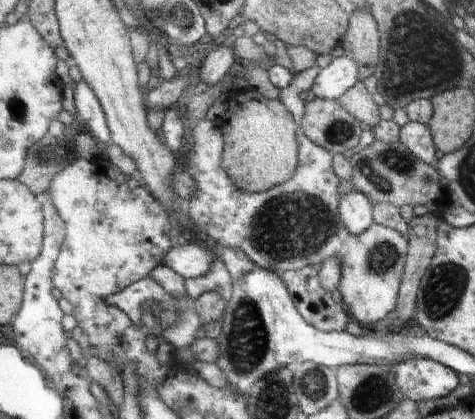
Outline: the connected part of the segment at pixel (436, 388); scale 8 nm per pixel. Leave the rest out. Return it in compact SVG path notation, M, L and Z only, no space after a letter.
M405 357L389 369L407 398L416 403L447 396L459 386L457 372L429 357Z

